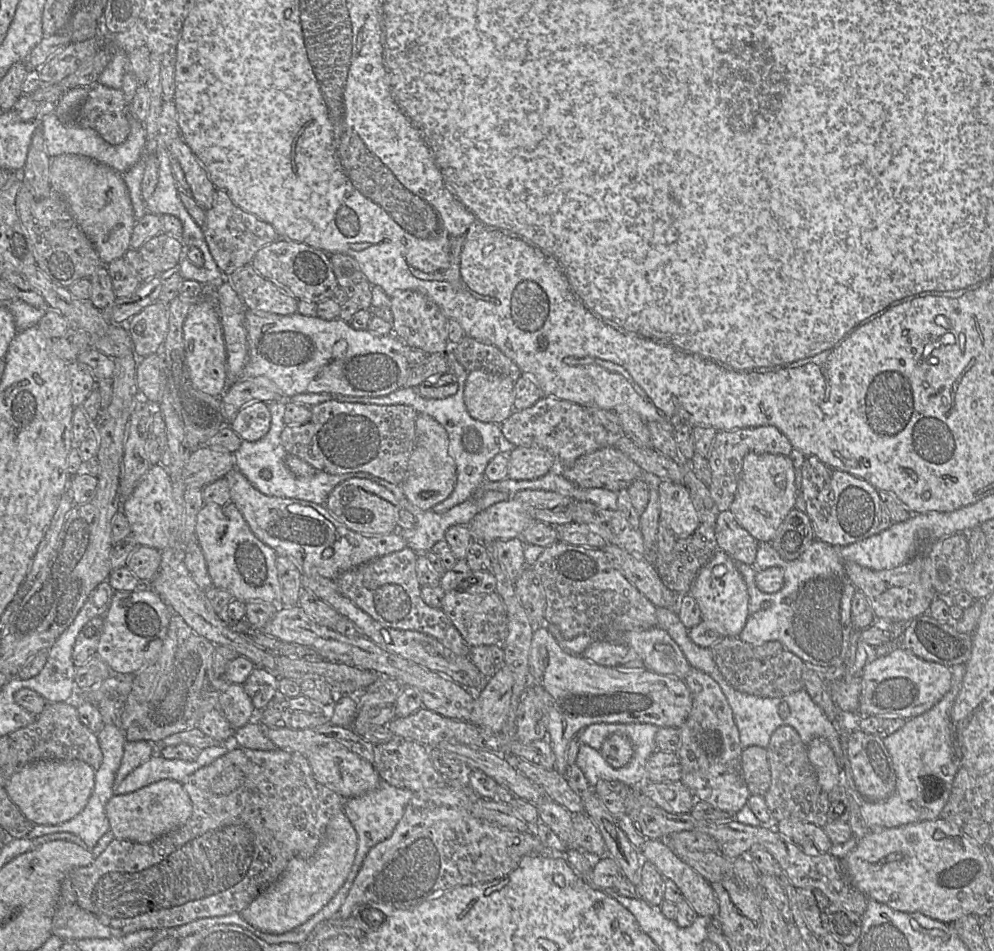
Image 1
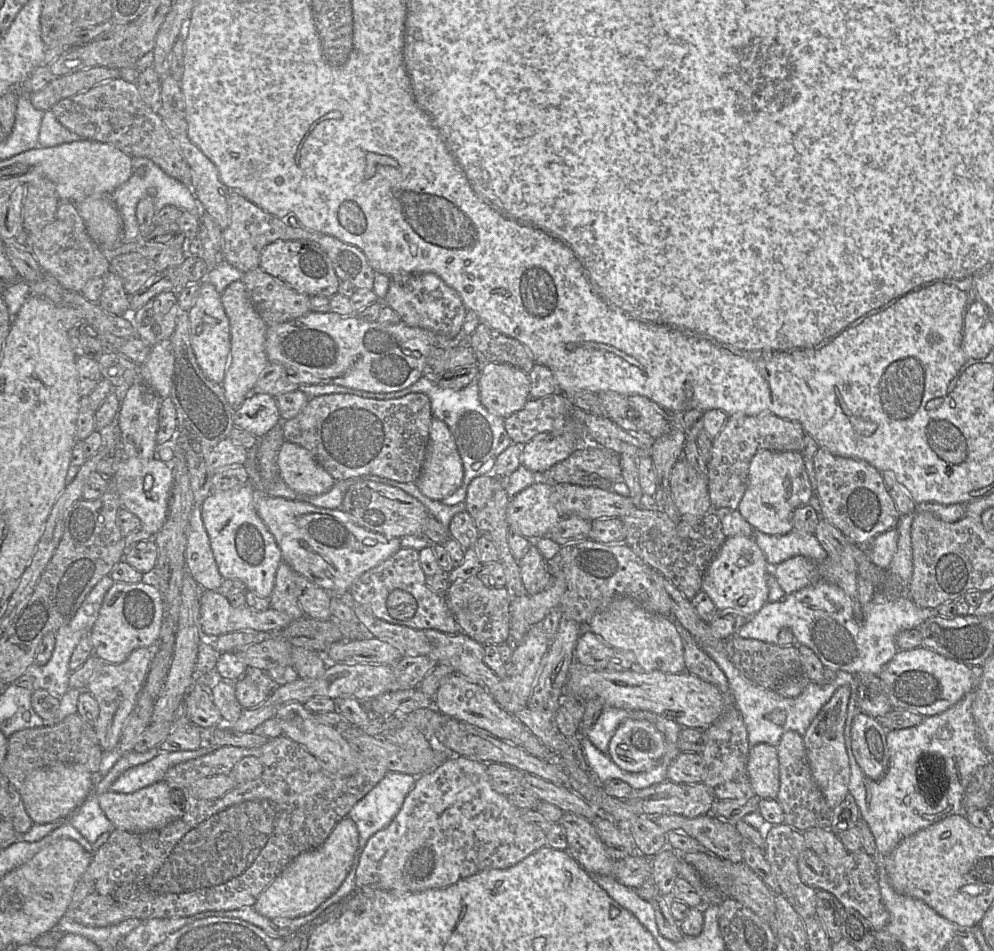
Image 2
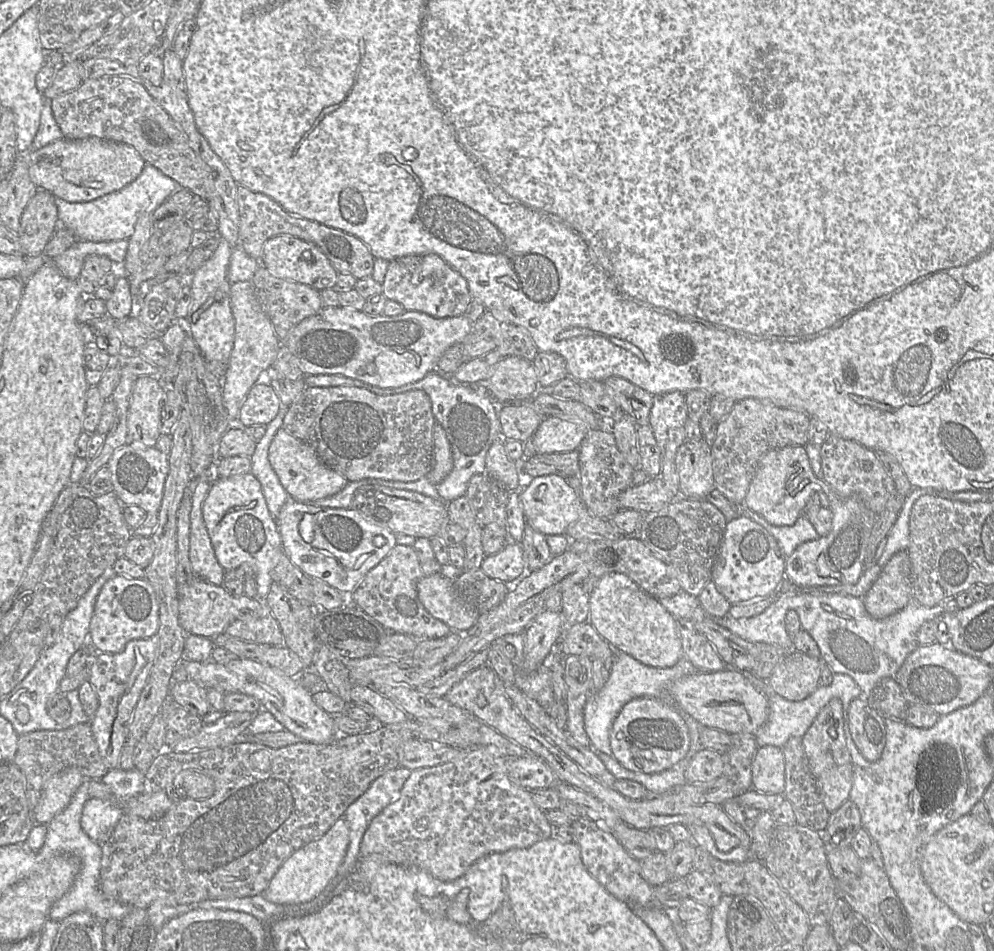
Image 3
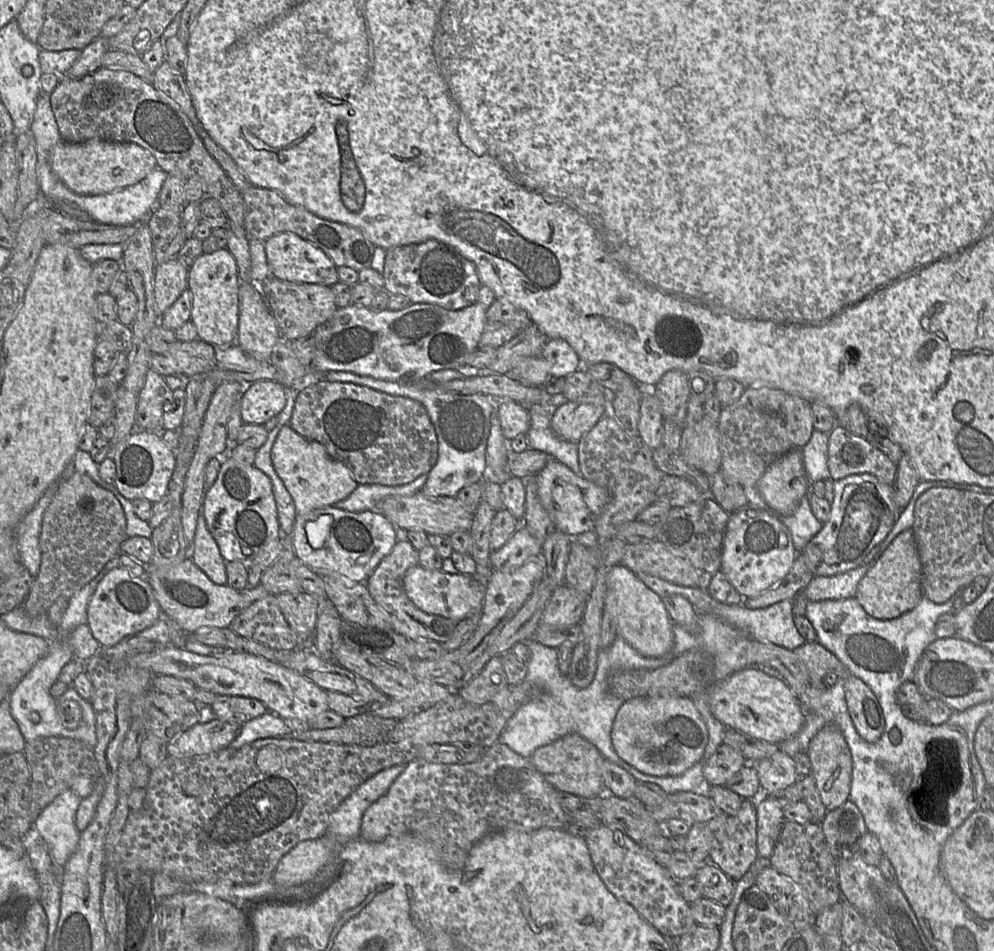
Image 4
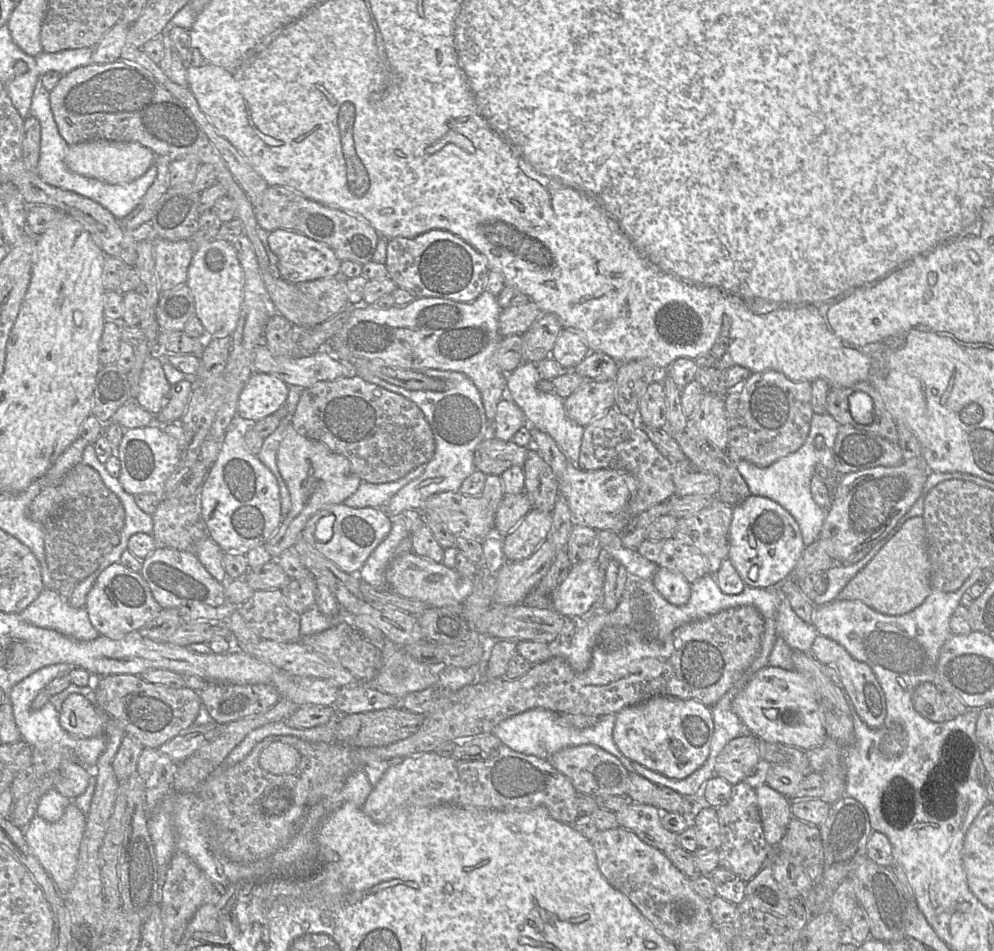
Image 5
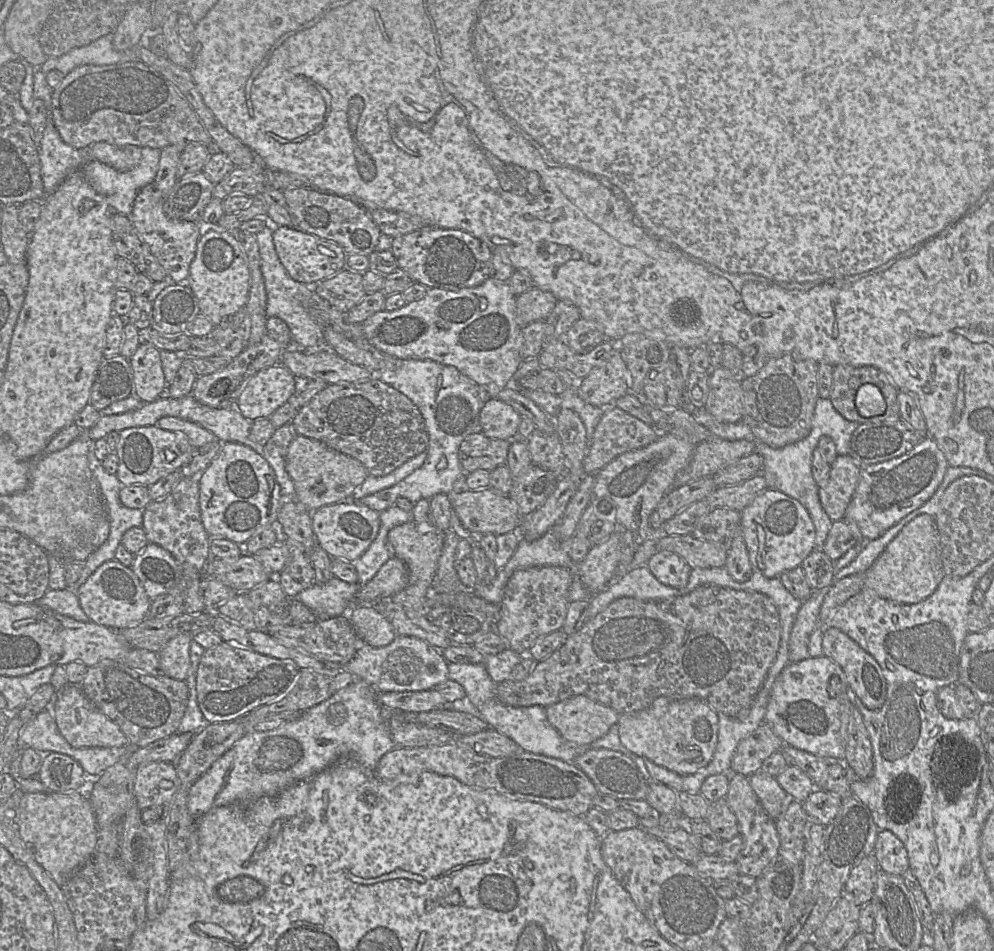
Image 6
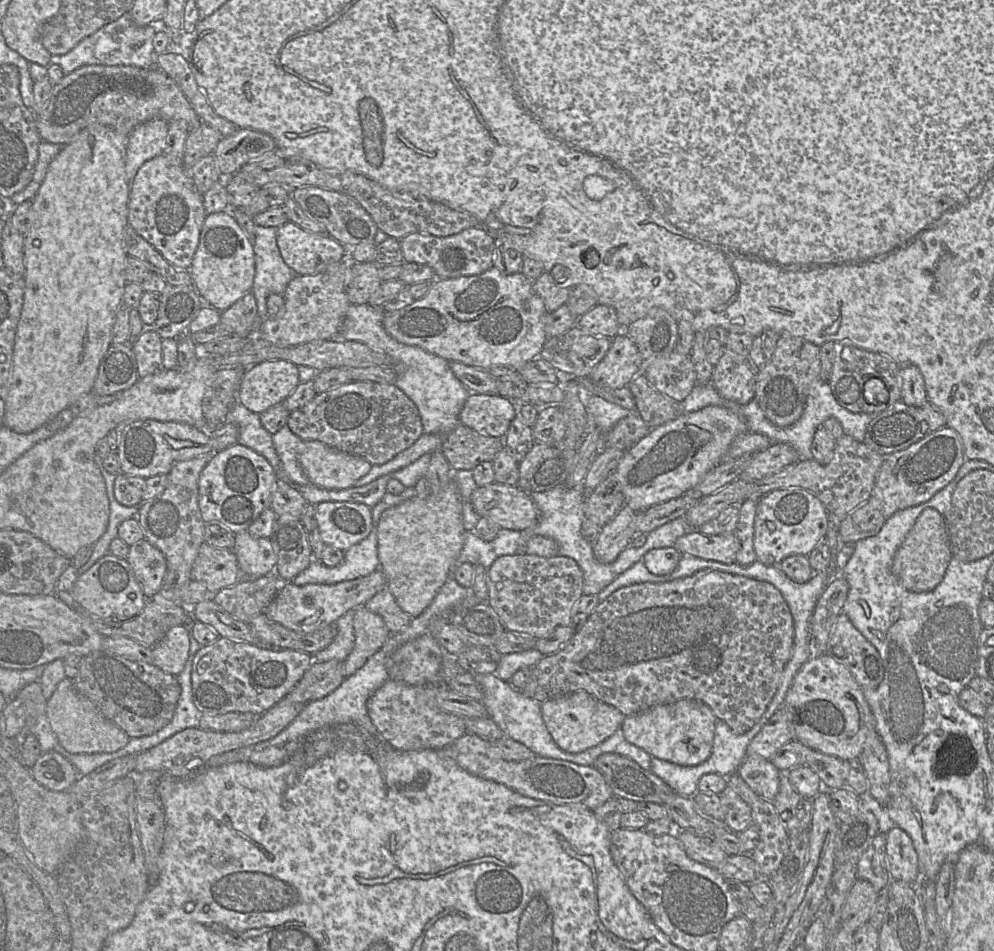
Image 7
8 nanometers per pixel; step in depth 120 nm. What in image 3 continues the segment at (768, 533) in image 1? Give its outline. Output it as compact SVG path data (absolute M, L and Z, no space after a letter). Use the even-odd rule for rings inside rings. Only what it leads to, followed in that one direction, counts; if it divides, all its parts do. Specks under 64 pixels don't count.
M786 446L770 450L761 457L741 505L760 514L772 525L791 526L803 513L810 496L820 490L805 447Z

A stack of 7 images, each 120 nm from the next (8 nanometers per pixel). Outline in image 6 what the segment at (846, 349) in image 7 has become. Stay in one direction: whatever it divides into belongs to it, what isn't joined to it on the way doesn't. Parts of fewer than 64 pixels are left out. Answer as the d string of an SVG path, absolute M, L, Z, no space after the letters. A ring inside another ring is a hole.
M834 366L830 400L834 408L847 420L862 424L879 424L884 420L900 415L898 402L899 389L893 380L882 370L873 366ZM864 384L873 384L881 392L886 410L882 415L866 418L859 414L855 405L857 390Z

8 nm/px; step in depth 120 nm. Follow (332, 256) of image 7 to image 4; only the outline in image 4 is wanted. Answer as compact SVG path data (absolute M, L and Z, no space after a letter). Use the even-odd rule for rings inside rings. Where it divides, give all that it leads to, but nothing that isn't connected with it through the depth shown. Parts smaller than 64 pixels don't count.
M281 232L268 238L265 252L271 275L280 280L325 286L332 286L339 281L334 262L320 248L293 232Z

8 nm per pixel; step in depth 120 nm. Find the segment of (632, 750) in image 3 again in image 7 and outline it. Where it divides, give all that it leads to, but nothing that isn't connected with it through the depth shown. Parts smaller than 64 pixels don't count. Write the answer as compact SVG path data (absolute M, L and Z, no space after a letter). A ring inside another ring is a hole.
M681 699L625 716L621 729L626 741L643 749L651 757L681 766L696 766L711 755L717 719L710 707L701 701Z

